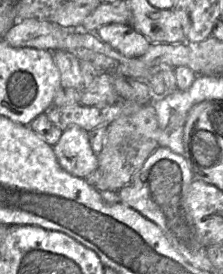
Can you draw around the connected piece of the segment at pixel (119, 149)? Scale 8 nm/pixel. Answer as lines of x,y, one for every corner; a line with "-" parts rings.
152,102
132,114
117,117
107,126
103,147
98,154
97,170
101,173
101,179
94,187
98,191
118,191
158,146
158,119

